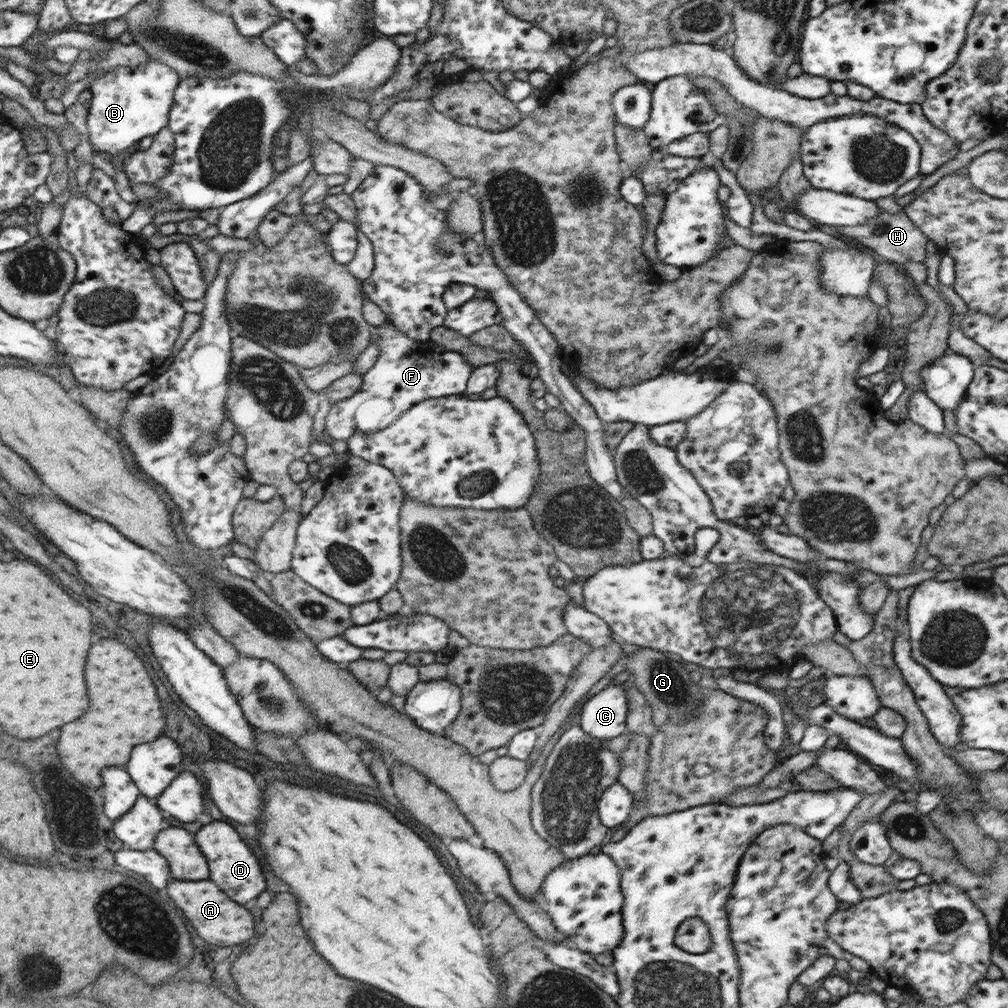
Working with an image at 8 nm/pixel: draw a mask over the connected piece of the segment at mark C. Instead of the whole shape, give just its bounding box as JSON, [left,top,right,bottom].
[580,684,627,739]

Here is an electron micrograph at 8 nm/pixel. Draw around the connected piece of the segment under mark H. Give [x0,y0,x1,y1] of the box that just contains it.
[838,210,930,264]

